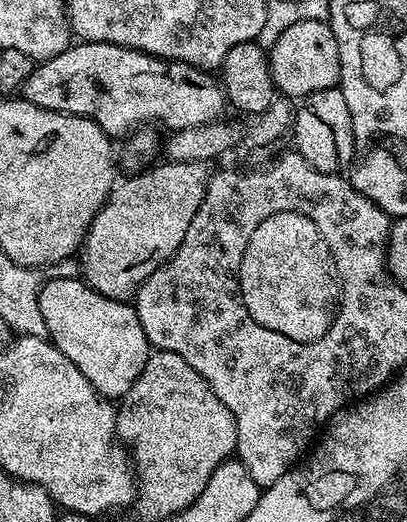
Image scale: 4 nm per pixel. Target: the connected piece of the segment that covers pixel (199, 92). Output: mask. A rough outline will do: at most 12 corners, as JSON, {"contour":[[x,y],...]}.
{"contour":[[75,42],[20,95],[111,137],[171,132],[228,107],[211,72]]}

